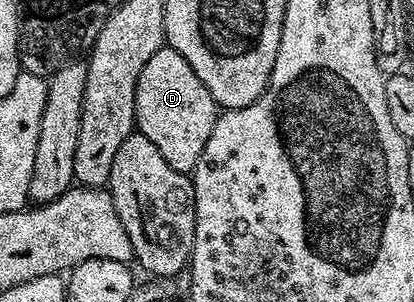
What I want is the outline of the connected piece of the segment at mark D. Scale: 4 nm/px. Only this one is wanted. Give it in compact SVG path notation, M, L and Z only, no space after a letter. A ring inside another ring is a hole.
M163 47L144 63L144 71L140 71L140 79L136 83L136 103L134 104L134 119L137 132L143 133L152 143L156 143L156 151L164 155L164 160L176 171L193 174L196 163L200 163L200 155L204 155L204 147L208 147L208 135L212 135L212 127L216 123L220 106L212 99L208 87L200 83L200 75L188 67L188 59L175 49Z

